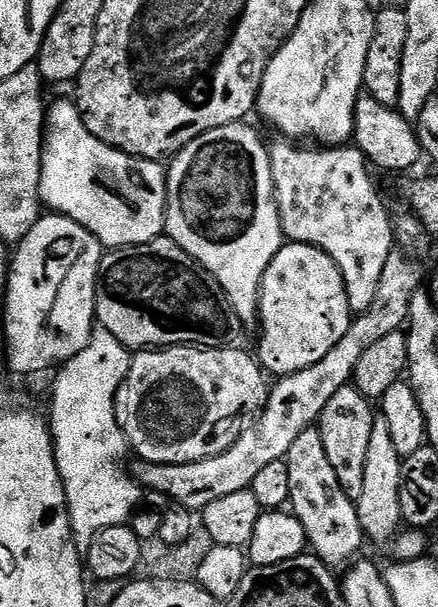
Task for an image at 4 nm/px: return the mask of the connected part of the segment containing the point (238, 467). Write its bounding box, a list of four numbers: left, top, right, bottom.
[131,251,422,511]

